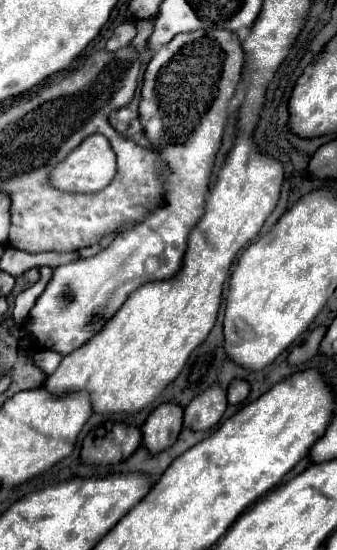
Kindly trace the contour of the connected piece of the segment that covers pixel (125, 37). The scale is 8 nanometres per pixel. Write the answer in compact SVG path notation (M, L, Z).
M126 19L126 21L122 21L122 23L114 29L114 35L108 39L106 49L108 49L108 51L116 51L116 49L120 49L120 47L126 47L126 45L134 39L134 35L136 35L136 23Z

